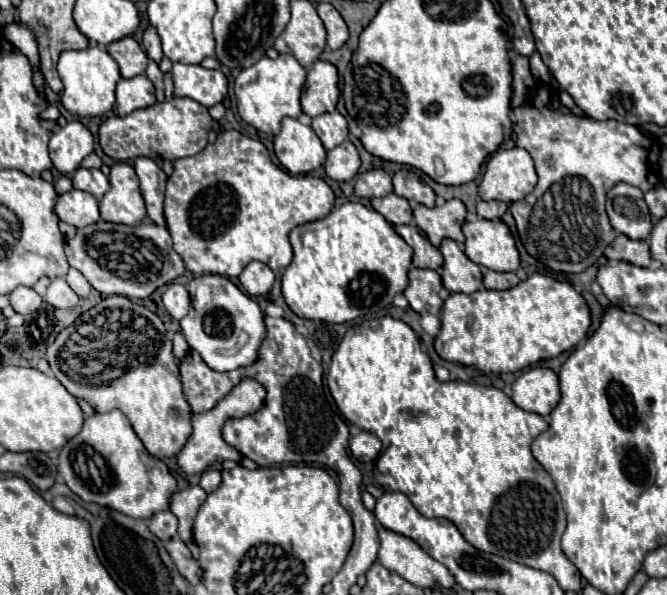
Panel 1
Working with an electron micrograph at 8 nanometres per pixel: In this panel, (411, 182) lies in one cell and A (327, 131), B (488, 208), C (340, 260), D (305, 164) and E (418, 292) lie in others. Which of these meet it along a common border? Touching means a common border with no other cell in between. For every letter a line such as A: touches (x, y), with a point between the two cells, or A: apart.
A: apart
B: apart
C: apart
D: apart
E: apart

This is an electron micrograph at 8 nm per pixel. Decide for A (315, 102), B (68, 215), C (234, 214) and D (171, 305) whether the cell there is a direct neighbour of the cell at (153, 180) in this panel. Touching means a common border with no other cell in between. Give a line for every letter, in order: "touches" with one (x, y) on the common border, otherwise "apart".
A: apart
B: apart
C: touches (163, 209)
D: apart

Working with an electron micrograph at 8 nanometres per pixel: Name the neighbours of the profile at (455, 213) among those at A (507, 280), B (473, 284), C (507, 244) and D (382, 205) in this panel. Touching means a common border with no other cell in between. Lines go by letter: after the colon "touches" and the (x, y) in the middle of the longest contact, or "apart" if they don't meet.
A: apart
B: touches (452, 240)
C: touches (462, 233)
D: touches (411, 211)

